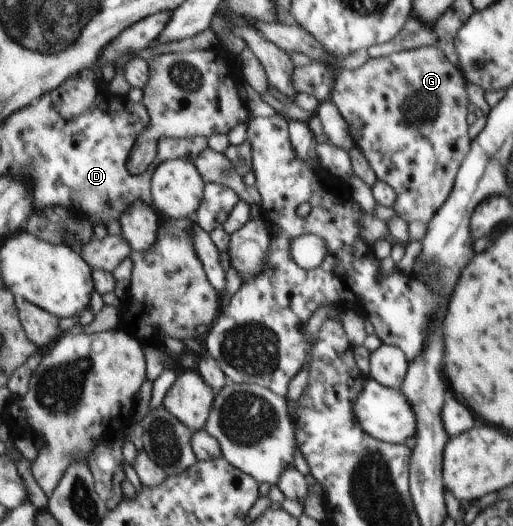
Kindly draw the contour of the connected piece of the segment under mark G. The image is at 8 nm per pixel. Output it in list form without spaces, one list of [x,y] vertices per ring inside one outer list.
[[[433,46],[416,47],[397,53],[390,53],[389,55],[369,57],[365,64],[353,70],[337,70],[330,100],[335,104],[337,110],[348,124],[349,134],[352,137],[354,146],[360,149],[377,180],[385,182],[395,192],[392,209],[407,224],[418,221],[424,224],[428,223],[433,218],[433,215],[440,210],[442,203],[449,198],[449,192],[453,190],[453,182],[456,179],[457,170],[461,167],[461,162],[465,159],[472,145],[472,140],[466,133],[466,129],[469,126],[466,124],[466,114],[468,114],[468,110],[466,110],[466,106],[468,106],[467,84],[468,82],[461,73],[461,69],[449,61],[440,48]]]

